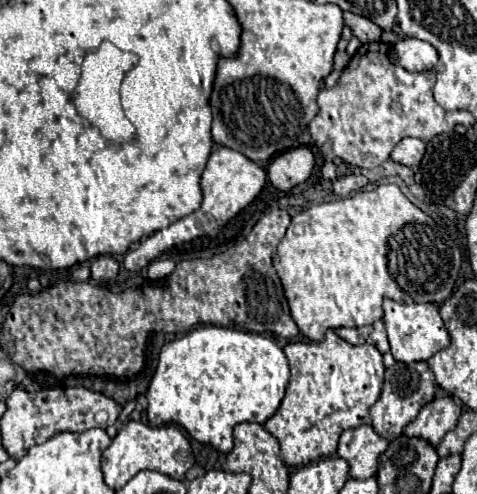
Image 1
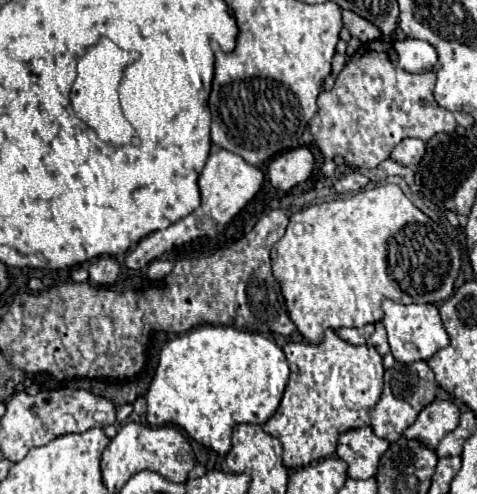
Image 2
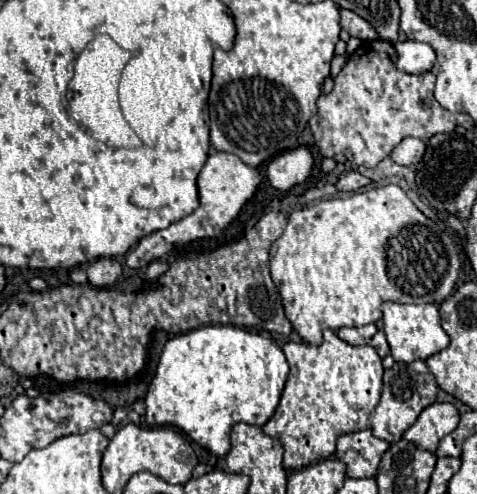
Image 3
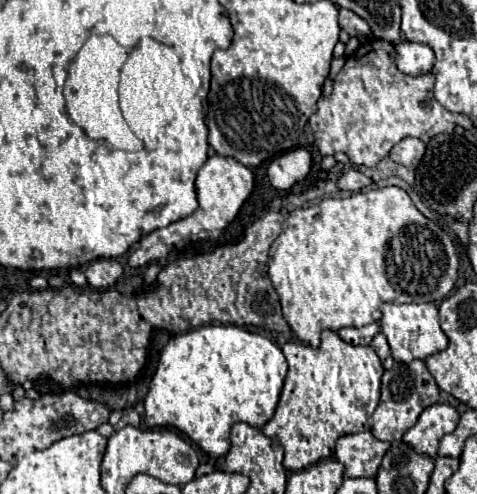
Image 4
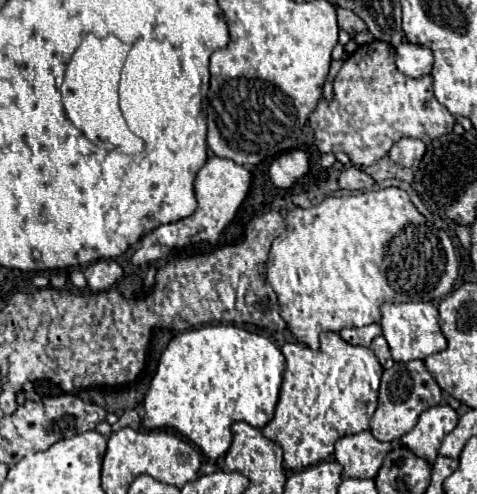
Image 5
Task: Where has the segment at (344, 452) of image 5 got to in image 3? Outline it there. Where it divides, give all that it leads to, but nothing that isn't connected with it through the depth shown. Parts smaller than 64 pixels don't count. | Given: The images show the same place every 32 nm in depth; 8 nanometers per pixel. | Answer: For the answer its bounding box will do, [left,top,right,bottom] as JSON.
[336,430,388,478]

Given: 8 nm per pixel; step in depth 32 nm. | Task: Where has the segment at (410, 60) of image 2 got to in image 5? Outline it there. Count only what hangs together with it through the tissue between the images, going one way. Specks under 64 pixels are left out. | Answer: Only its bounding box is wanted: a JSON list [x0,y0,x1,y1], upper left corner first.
[396,42,434,78]

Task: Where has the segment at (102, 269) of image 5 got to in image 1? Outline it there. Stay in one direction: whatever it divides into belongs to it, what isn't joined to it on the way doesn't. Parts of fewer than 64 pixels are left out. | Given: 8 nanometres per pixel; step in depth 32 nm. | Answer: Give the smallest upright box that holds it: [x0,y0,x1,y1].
[90,256,118,282]

